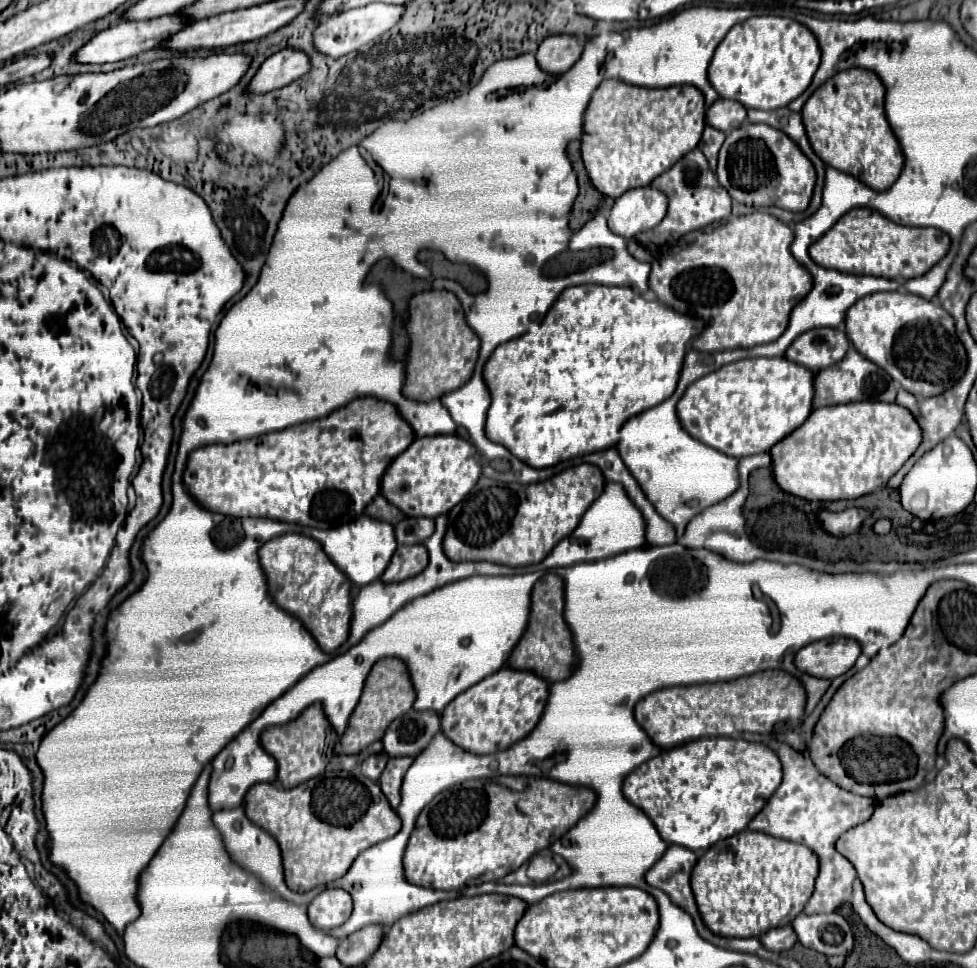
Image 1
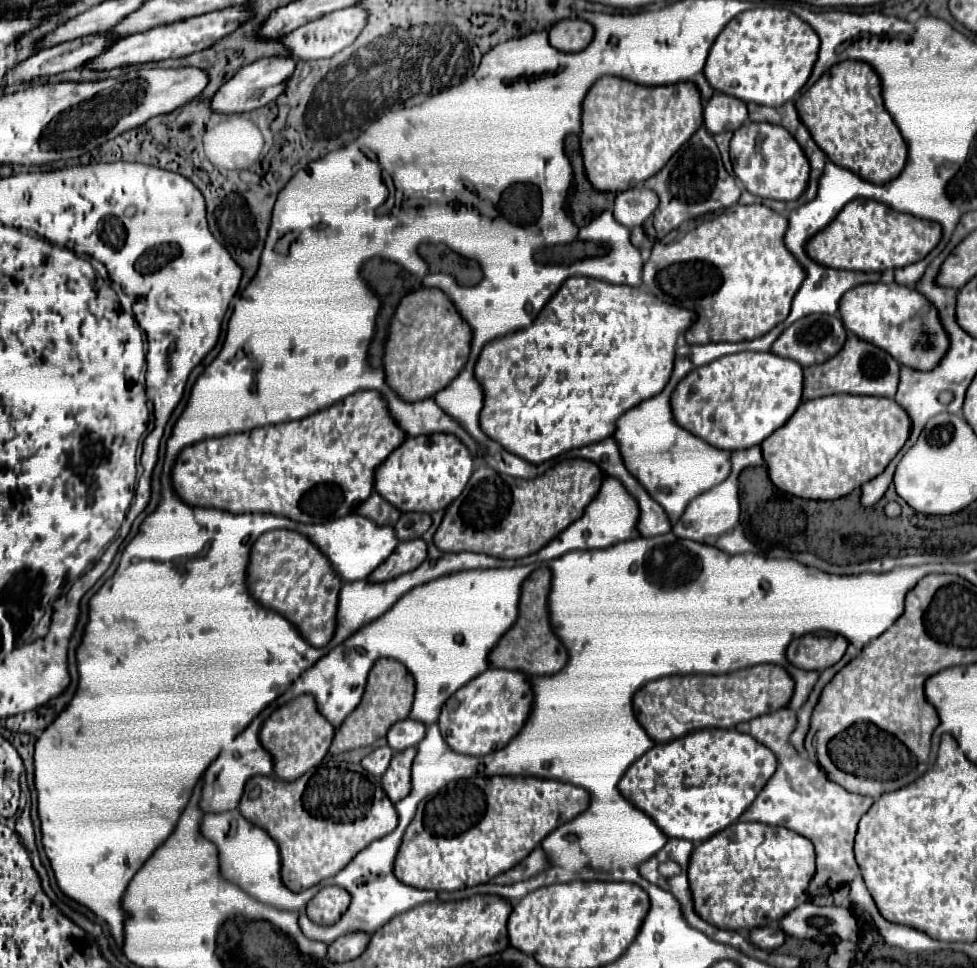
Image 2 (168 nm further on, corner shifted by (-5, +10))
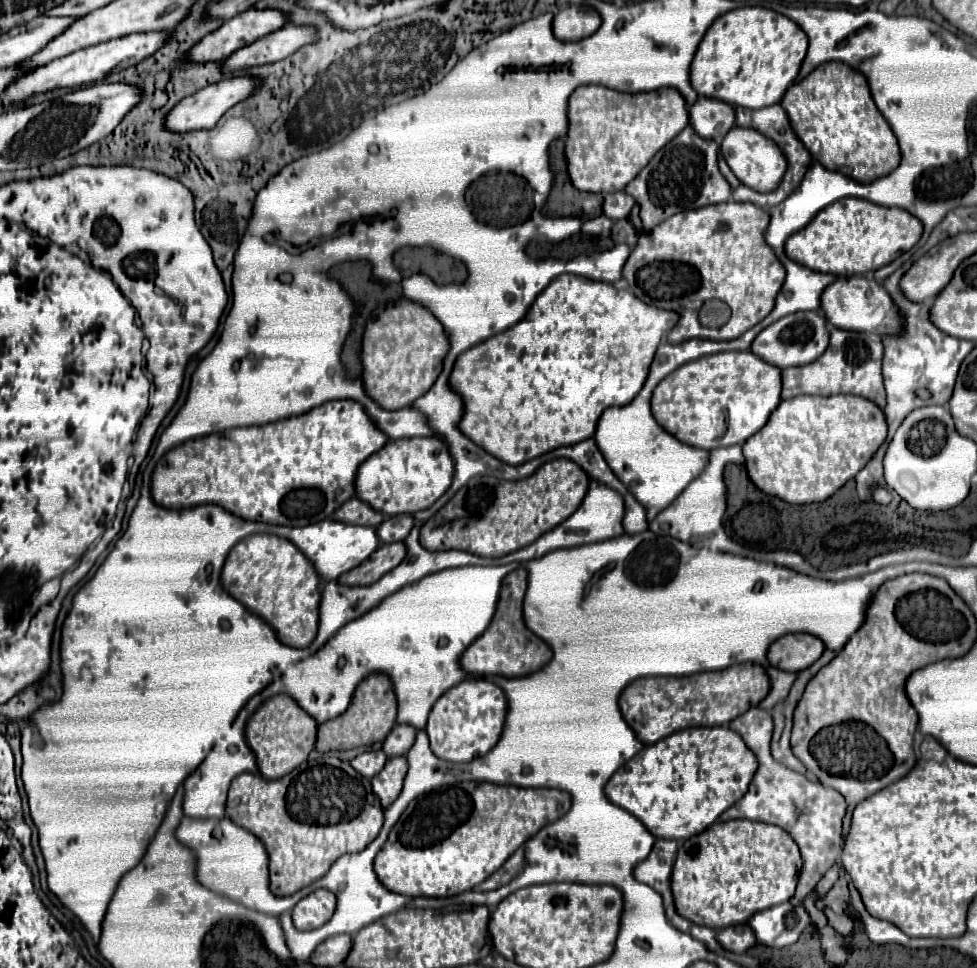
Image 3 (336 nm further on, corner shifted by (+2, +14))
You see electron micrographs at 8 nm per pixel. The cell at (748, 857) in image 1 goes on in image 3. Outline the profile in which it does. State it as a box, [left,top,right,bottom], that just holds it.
[672,820,802,930]

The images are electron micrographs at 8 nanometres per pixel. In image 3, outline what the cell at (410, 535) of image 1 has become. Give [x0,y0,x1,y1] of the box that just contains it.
[378,514,414,544]

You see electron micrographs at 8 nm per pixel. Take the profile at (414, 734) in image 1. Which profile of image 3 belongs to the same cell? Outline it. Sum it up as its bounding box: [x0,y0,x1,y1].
[384,724,416,758]

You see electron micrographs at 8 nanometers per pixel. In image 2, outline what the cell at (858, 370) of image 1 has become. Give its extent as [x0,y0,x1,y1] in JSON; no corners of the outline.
[805,336,899,400]

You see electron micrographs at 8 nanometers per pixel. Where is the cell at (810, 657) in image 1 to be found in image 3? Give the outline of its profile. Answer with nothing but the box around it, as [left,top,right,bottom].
[768,634,826,672]

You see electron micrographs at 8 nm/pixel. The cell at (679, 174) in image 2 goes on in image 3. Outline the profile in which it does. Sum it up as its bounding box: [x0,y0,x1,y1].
[626,126,732,232]

